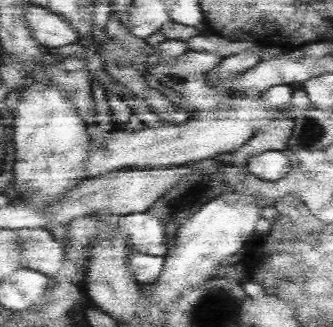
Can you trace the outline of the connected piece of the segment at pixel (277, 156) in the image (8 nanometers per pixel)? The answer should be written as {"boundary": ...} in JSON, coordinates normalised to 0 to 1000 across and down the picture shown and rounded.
{"boundary":[[[799,462],[799,468],[763,474],[742,495],[742,517],[775,547],[829,554],[847,547],[871,523],[874,502],[865,477],[847,462]]]}

